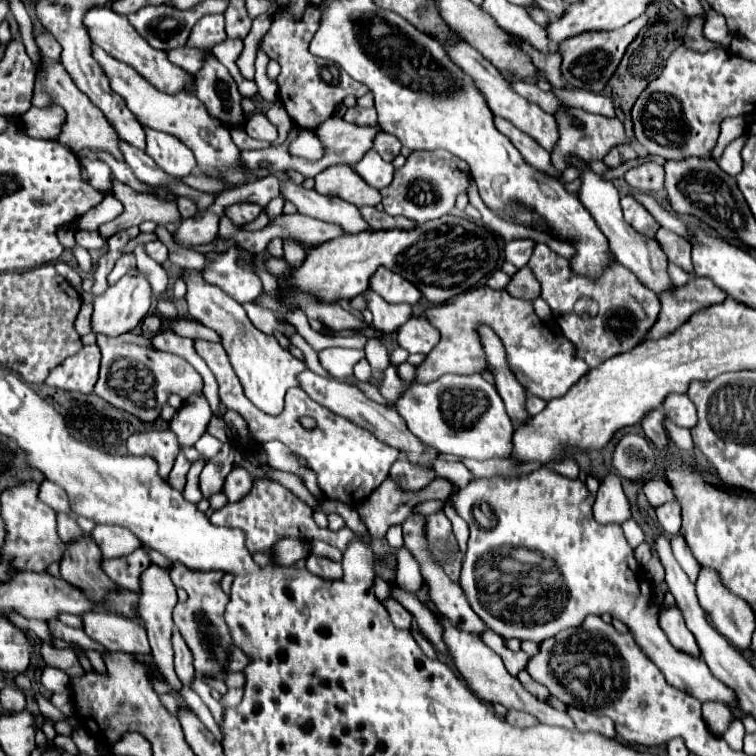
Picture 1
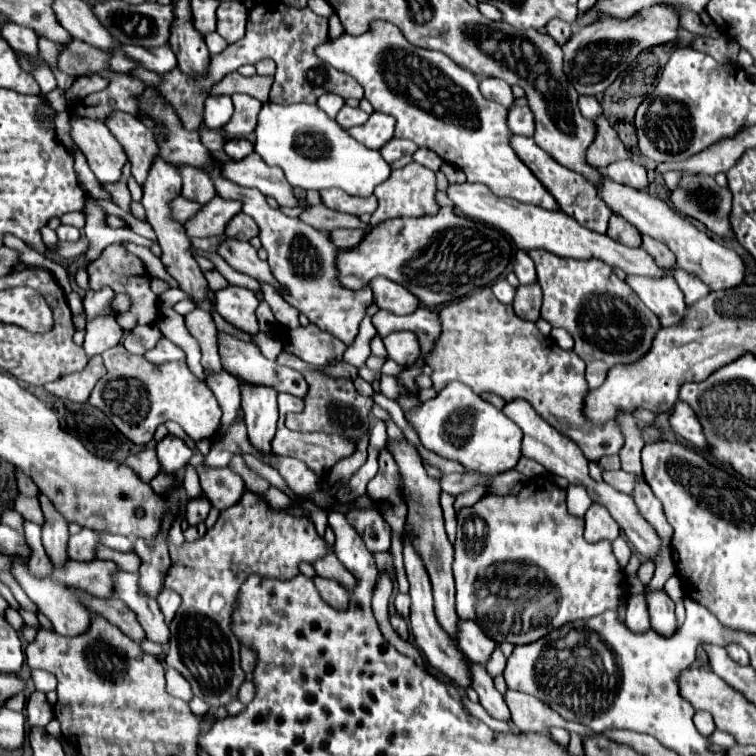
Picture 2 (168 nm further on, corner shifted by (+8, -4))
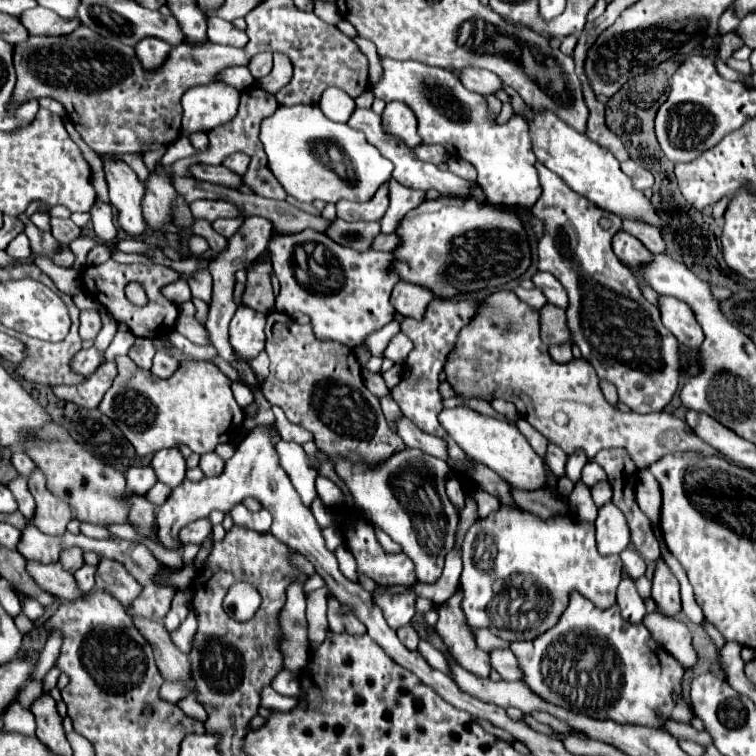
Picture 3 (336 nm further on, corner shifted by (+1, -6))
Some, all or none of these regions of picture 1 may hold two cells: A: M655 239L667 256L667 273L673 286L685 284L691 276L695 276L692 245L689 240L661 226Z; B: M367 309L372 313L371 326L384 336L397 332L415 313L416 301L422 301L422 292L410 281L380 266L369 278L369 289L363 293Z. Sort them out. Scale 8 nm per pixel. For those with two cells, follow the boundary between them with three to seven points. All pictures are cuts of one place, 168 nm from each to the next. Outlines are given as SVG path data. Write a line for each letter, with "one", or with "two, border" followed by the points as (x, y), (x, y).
A: two, border (668, 261), (679, 266), (690, 276)
B: two, border (369, 289), (371, 288), (389, 302), (406, 302), (413, 306)

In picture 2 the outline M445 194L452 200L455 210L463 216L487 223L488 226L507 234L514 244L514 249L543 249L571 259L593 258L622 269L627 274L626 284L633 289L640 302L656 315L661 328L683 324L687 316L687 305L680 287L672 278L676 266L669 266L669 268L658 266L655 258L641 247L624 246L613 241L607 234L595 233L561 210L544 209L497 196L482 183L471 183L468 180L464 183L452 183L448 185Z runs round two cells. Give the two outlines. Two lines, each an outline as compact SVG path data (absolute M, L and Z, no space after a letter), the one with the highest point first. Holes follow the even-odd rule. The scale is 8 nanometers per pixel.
M468 180L464 183L452 183L448 185L445 194L452 200L455 210L463 216L487 223L488 226L507 234L514 244L514 249L543 249L562 257L571 257L571 259L598 259L612 267L622 269L627 275L651 277L653 280L660 280L661 277L666 276L672 277L675 272L676 266L669 266L669 268L658 266L655 258L641 247L624 246L613 241L607 234L595 233L561 210L544 209L497 196L482 183L471 183Z
M627 275L625 282L640 302L656 315L661 328L683 324L687 316L687 305L674 278L666 276L653 280L651 277Z

